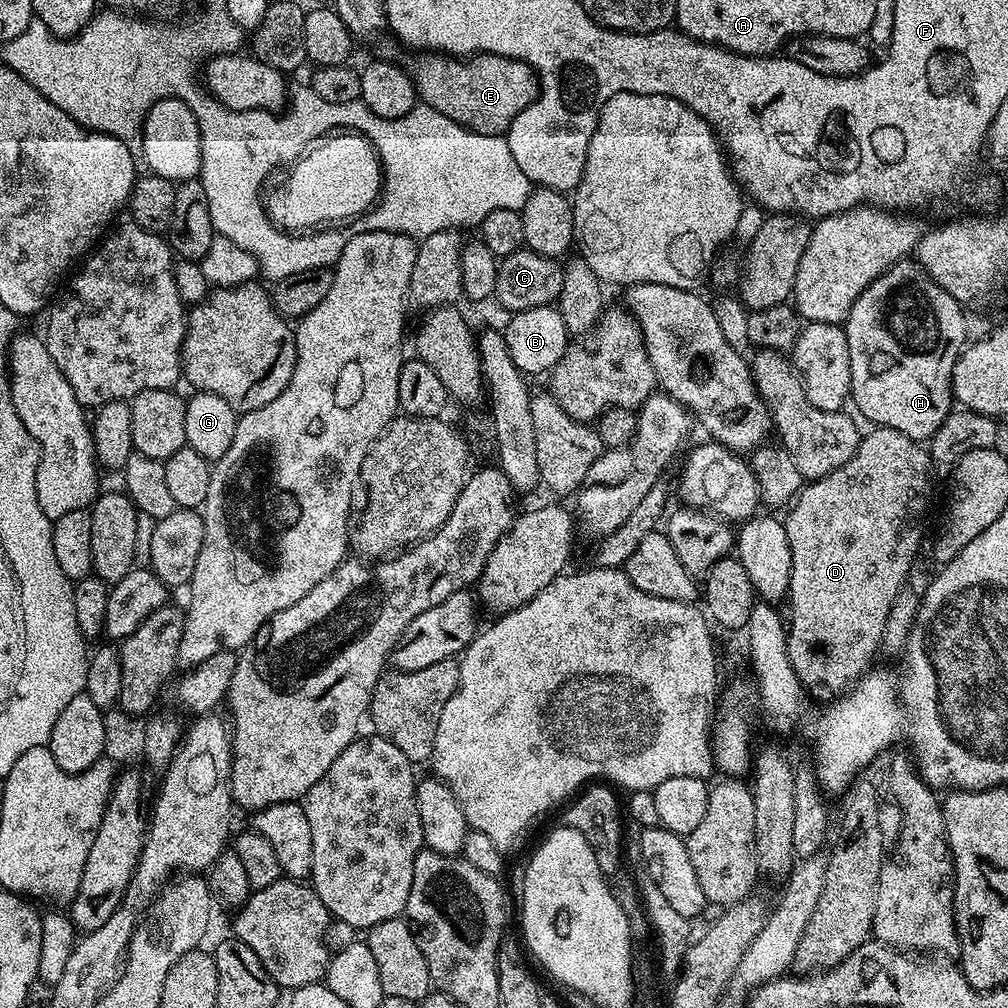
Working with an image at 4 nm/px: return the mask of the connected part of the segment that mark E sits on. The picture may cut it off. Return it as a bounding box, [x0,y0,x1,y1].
[410,53,540,136]

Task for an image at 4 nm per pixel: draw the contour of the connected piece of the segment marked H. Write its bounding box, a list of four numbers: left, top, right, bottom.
[842,258,969,441]

